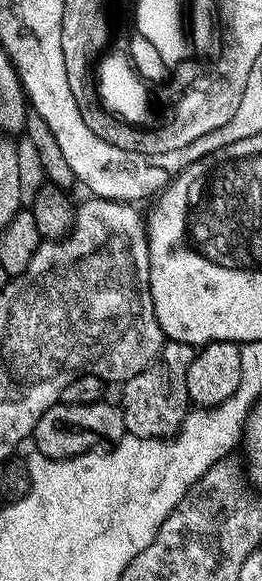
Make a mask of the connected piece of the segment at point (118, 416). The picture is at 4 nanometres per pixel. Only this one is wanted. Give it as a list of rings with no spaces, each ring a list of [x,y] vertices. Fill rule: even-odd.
[[[98,402],[95,404],[52,404],[50,408],[43,414],[43,418],[39,418],[39,422],[33,427],[31,437],[32,443],[37,443],[36,451],[47,457],[49,460],[70,460],[72,456],[82,456],[85,452],[94,451],[104,440],[108,442],[116,442],[122,440],[127,434],[125,431],[125,419],[121,413],[120,407],[116,403],[105,404],[106,402]]]

